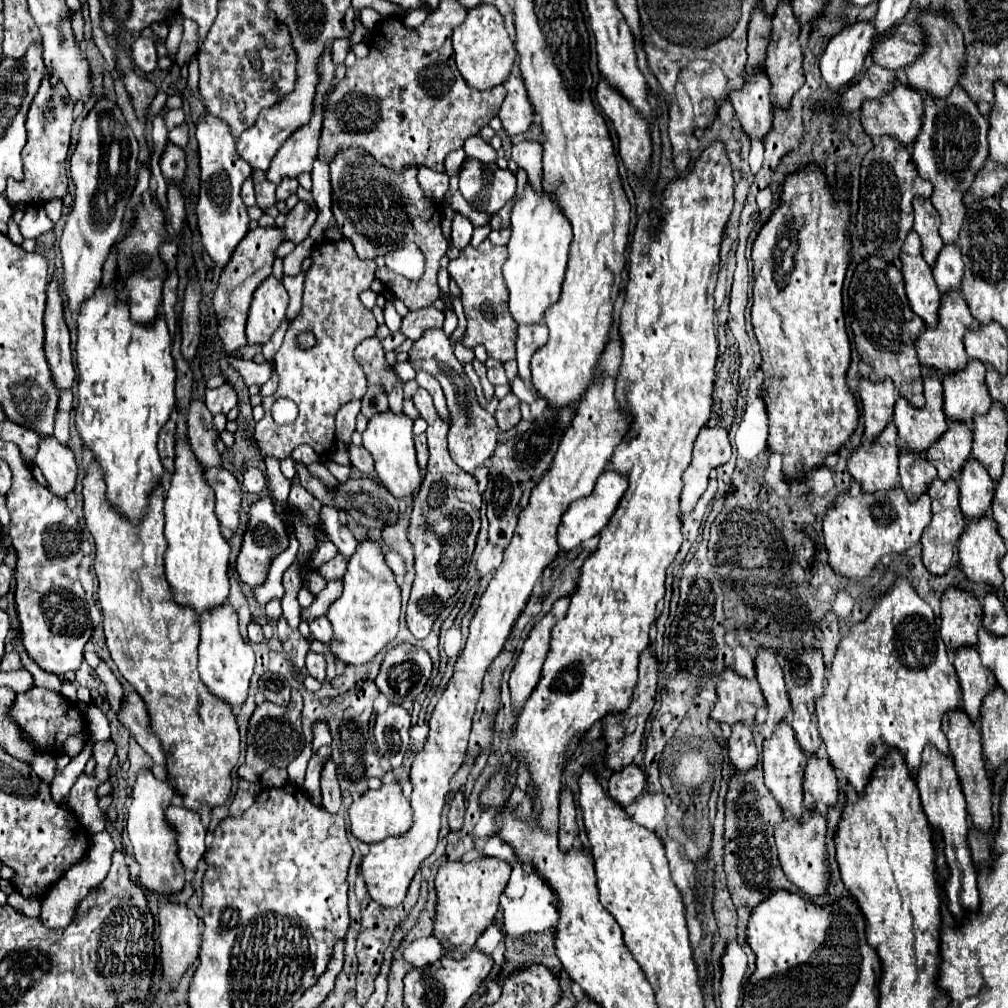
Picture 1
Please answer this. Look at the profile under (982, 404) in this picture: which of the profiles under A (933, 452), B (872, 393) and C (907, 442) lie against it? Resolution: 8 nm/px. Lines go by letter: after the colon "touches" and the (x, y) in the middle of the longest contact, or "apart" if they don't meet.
A: touches (961, 422)
B: apart
C: touches (943, 402)

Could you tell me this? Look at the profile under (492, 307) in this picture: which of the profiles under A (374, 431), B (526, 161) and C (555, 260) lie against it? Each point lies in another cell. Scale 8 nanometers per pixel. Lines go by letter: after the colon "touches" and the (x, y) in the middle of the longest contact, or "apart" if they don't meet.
A: apart
B: apart
C: touches (507, 288)

